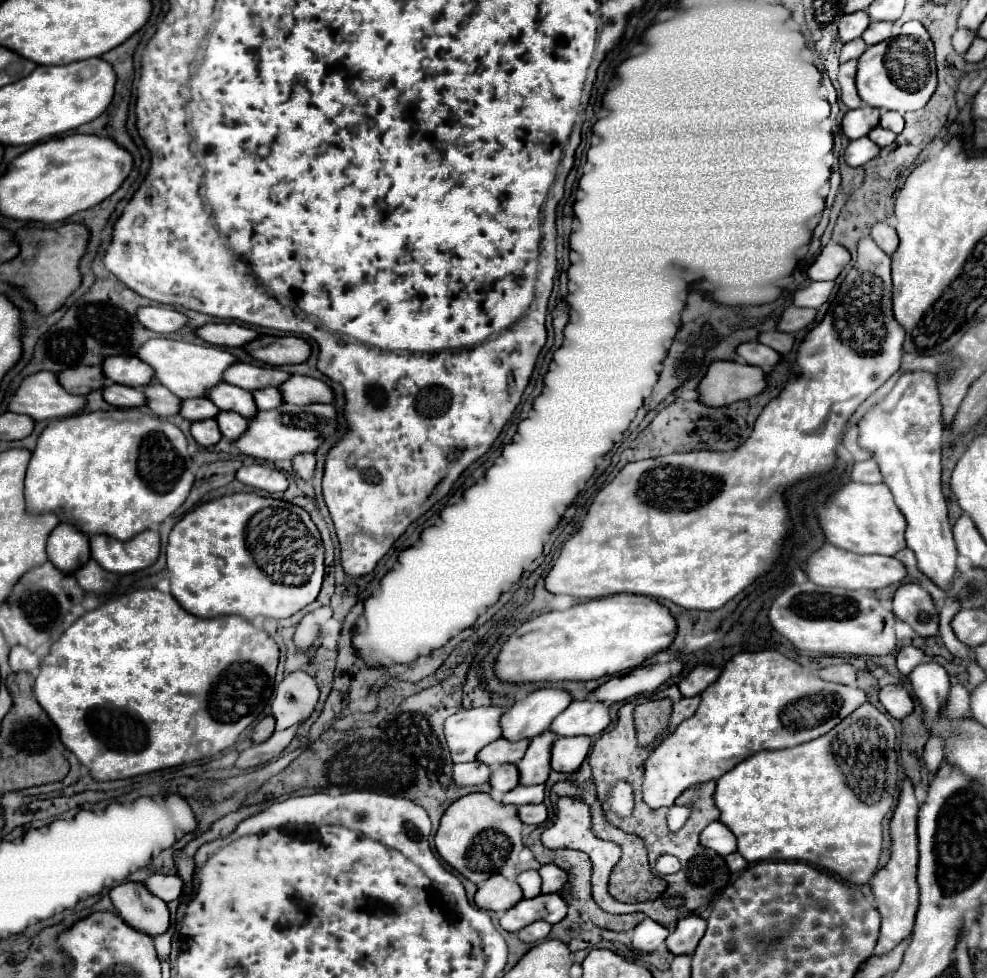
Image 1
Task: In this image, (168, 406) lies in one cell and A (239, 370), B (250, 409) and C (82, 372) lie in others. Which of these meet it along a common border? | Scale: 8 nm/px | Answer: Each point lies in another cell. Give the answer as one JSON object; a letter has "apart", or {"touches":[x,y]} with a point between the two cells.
{"A":"apart","B":"apart","C":"apart"}

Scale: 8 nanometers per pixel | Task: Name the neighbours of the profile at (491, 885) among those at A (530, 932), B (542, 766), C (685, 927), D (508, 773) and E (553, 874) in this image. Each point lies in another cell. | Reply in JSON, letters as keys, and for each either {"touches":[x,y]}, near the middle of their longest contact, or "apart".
{"A":"apart","B":"apart","C":"apart","D":"apart","E":"apart"}

